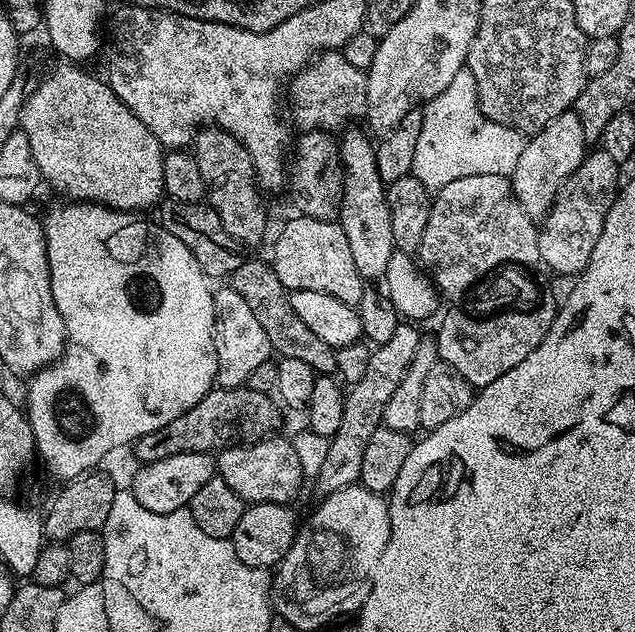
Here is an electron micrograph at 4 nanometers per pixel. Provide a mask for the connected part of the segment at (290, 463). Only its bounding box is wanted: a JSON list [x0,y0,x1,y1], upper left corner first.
[216,436,304,504]

